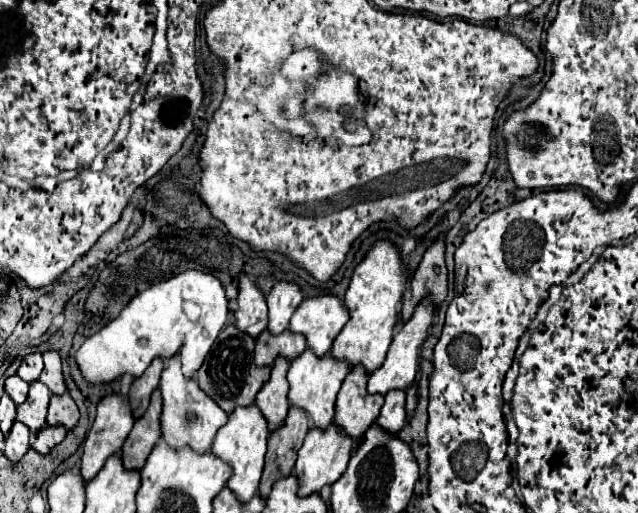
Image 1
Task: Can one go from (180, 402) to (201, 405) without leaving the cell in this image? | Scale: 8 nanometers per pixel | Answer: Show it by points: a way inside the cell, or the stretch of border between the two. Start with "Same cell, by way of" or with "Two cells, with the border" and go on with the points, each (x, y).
Same cell, by way of (191, 405)

